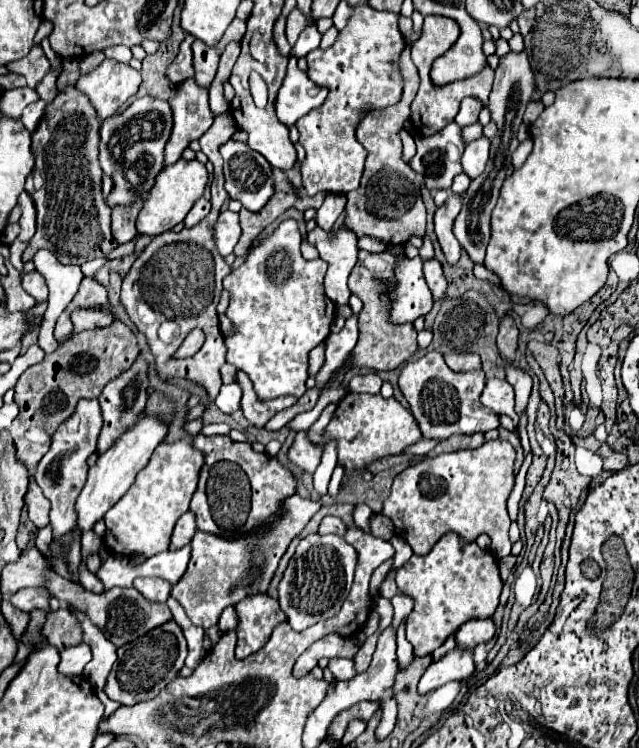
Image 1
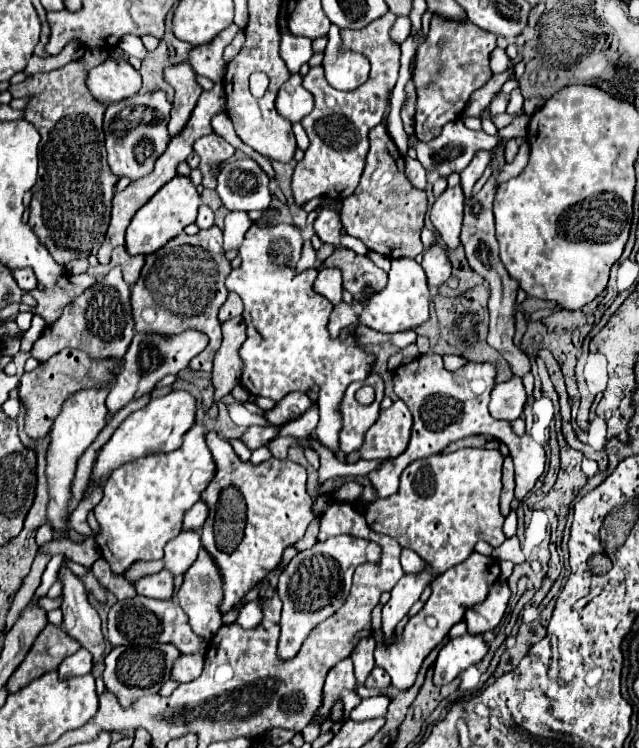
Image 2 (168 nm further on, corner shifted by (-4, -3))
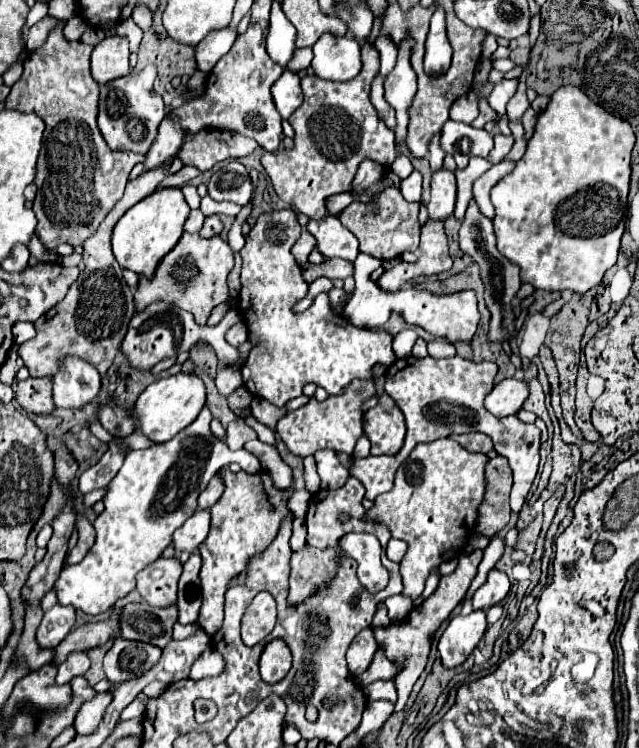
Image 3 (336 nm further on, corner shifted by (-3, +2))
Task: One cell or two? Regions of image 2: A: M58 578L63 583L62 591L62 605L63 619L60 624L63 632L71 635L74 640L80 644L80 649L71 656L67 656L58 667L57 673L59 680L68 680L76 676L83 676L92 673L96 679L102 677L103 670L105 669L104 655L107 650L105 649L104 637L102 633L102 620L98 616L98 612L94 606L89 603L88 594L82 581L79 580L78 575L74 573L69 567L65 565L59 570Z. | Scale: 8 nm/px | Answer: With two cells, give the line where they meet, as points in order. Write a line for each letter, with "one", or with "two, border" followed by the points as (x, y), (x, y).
A: two, border (80, 647), (84, 647), (93, 657), (92, 672)

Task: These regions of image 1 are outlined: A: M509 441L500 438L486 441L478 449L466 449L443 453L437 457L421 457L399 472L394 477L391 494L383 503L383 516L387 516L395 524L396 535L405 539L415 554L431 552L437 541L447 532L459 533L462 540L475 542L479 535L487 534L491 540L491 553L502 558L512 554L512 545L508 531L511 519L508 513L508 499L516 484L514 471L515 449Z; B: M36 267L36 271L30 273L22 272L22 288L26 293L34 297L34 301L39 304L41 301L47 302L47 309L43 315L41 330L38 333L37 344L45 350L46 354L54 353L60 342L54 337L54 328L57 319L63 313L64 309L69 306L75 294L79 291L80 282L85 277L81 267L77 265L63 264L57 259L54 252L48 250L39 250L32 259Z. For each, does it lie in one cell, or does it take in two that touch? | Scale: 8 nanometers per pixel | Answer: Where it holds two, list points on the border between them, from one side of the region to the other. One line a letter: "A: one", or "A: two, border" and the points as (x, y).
A: one
B: two, border (36, 271), (43, 277), (46, 283), (47, 300)

